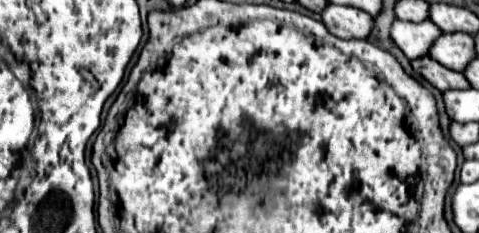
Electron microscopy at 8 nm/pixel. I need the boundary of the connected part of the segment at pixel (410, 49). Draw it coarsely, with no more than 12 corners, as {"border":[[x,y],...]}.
{"border":[[433,21],[391,23],[407,59],[425,57],[441,29]]}

